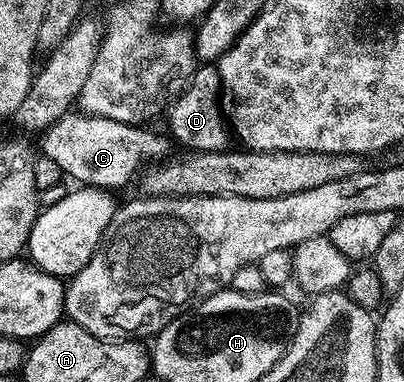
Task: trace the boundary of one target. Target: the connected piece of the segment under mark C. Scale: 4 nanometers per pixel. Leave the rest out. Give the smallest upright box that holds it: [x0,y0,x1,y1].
[41,111,172,191]

